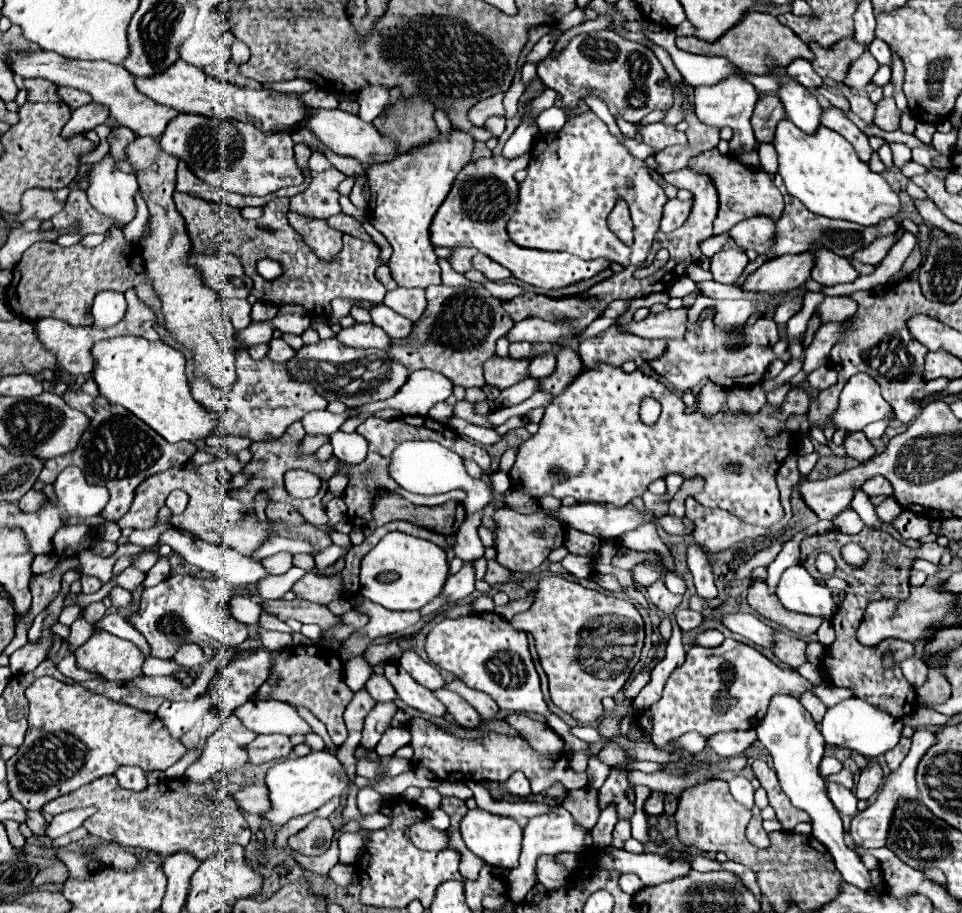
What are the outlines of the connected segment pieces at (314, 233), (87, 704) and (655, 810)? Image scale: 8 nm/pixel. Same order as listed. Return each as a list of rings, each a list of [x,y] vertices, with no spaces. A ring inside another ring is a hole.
[[[288,212],[288,222],[294,230],[298,230],[308,242],[308,246],[322,258],[330,260],[334,258],[342,248],[342,232],[328,226],[326,220],[312,220],[306,216],[296,216],[294,212]]]
[[[44,676],[32,682],[32,686],[26,690],[26,698],[29,702],[29,729],[16,756],[6,760],[8,776],[16,776],[16,782],[8,782],[12,798],[18,800],[26,810],[42,810],[44,804],[48,804],[56,796],[74,792],[100,776],[114,774],[120,766],[132,764],[140,766],[146,772],[166,770],[186,754],[182,742],[172,740],[168,728],[158,716],[132,708],[124,702],[114,702],[108,696],[96,694],[80,684],[64,684],[50,676]]]
[[[652,792],[644,803],[645,812],[653,816],[660,815],[664,811],[664,796],[662,793]]]

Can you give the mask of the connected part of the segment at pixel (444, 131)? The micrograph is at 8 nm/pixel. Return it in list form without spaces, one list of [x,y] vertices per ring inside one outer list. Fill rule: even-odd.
[[[436,109],[434,111],[434,120],[435,120],[435,123],[438,127],[438,129],[440,130],[440,133],[444,136],[448,136],[448,134],[450,134],[452,128],[450,125],[450,121],[448,120],[444,111],[442,111],[440,109]]]

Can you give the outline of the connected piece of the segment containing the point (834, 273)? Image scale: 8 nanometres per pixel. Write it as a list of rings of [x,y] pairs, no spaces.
[[[812,248],[816,262],[812,268],[812,280],[816,280],[822,286],[836,286],[844,282],[854,282],[858,278],[858,272],[850,266],[850,262],[842,256],[836,256],[834,252],[826,248]]]

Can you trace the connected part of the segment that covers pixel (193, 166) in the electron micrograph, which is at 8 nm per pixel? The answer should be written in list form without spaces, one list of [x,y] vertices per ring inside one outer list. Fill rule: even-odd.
[[[178,114],[160,136],[160,146],[172,156],[182,158],[188,168],[204,182],[242,196],[266,196],[284,186],[298,186],[304,176],[294,160],[290,134],[262,134],[252,124],[218,122],[196,114]]]

